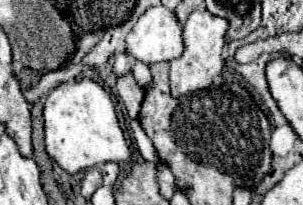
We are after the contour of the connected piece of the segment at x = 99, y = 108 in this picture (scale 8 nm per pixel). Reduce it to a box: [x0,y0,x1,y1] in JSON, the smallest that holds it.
[43,78,131,174]

